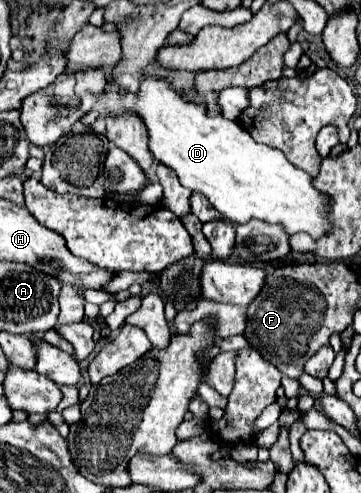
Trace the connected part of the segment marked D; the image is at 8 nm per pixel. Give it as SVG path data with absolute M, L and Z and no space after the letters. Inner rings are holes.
M149 76L143 78L137 94L125 96L119 96L117 86L109 82L103 96L99 96L99 108L103 116L135 110L145 120L155 160L173 168L185 188L205 194L233 224L245 224L255 218L283 226L287 236L307 232L313 240L333 230L329 220L331 196L319 192L305 170L293 166L281 150L257 144L235 120L225 120L223 116L209 118L203 104L185 102L167 82Z

